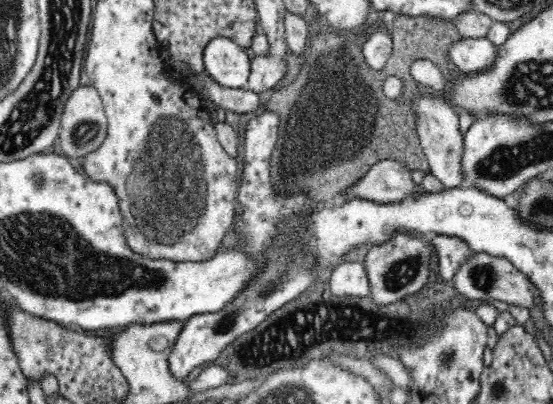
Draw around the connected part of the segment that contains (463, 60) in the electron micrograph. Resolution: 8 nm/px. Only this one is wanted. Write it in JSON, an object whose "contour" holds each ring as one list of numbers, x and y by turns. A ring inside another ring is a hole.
{"contour":[[488,37,481,39,464,38,452,45,452,62,458,66,459,74,470,77,481,75,495,67,498,46]]}

